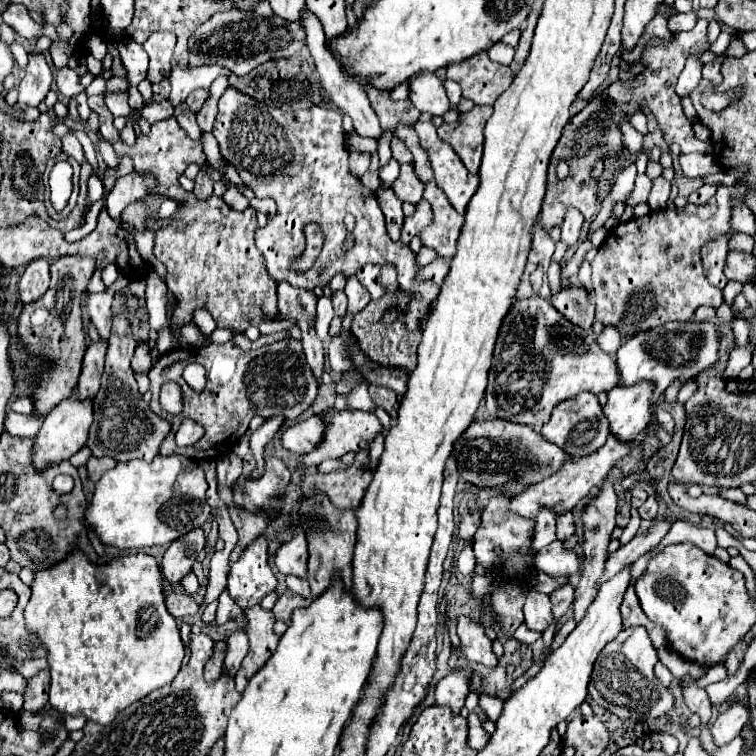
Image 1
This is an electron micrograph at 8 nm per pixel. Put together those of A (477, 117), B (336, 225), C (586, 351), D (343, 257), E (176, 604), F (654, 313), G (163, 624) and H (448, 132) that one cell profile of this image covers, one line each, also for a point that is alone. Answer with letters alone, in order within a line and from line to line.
A H
B D
C
E
F
G

